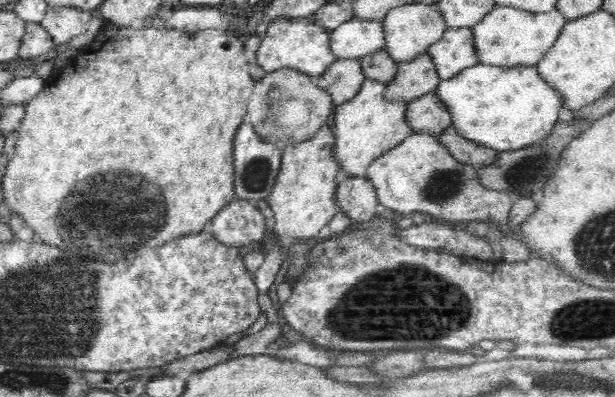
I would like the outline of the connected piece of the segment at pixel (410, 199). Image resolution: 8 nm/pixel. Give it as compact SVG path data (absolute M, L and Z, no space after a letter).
M430 132L410 134L400 145L375 159L365 171L365 176L374 184L377 199L387 211L392 210L399 215L420 212L427 218L446 223L482 221L495 224L506 239L519 241L519 225L514 230L508 228L515 197L498 188L484 186L477 168L456 161L446 146Z

